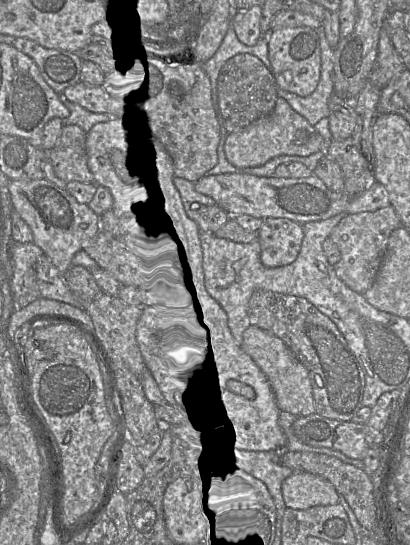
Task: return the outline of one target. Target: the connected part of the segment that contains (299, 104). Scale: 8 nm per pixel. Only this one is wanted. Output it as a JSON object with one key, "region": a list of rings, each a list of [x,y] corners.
{"region":[[[321,27],[315,29],[321,50],[321,75],[315,91],[306,97],[278,88],[277,94],[284,98],[297,113],[302,115],[312,126],[319,120],[329,117],[329,99],[334,93],[333,71],[334,71],[334,48],[332,48],[325,32]]]}

